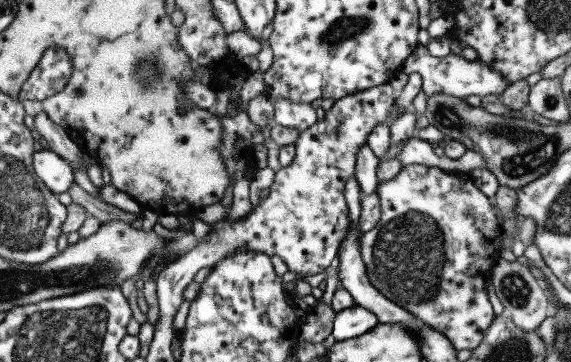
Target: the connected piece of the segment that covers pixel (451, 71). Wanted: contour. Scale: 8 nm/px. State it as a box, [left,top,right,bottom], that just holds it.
[402,44,511,99]

